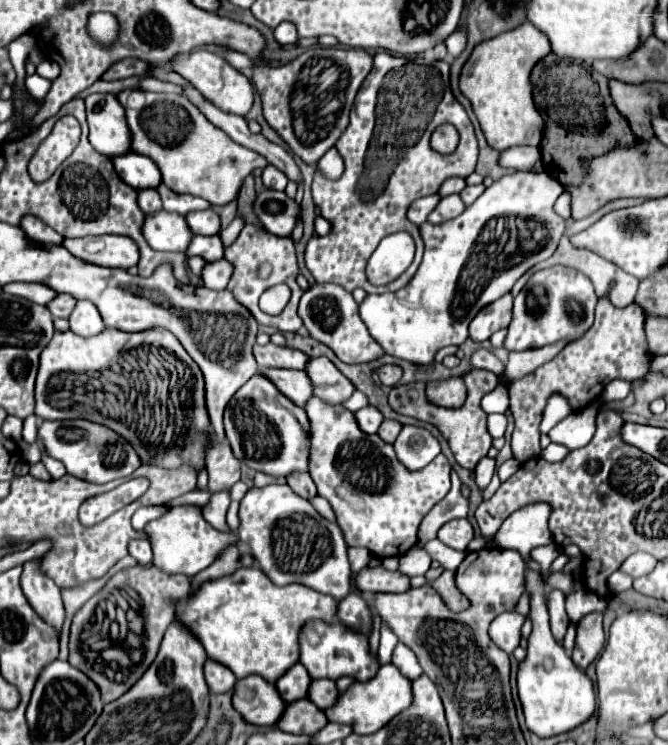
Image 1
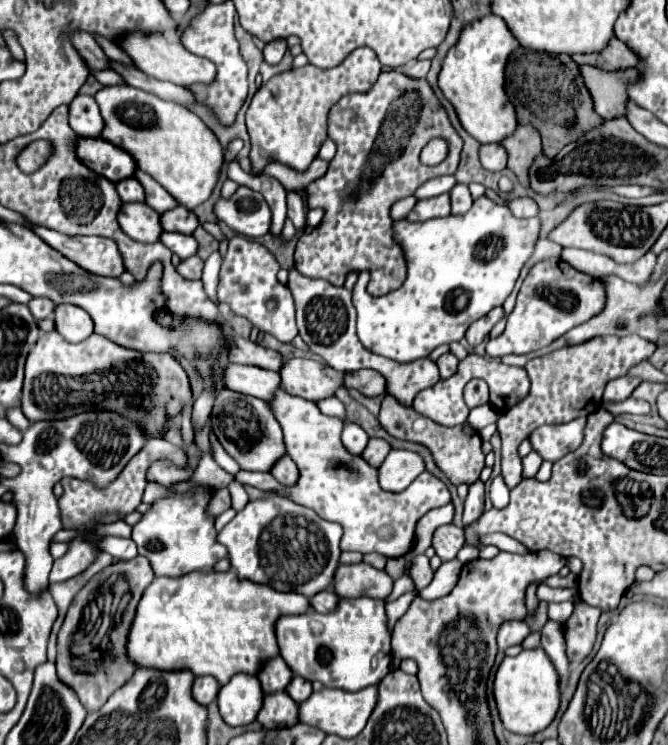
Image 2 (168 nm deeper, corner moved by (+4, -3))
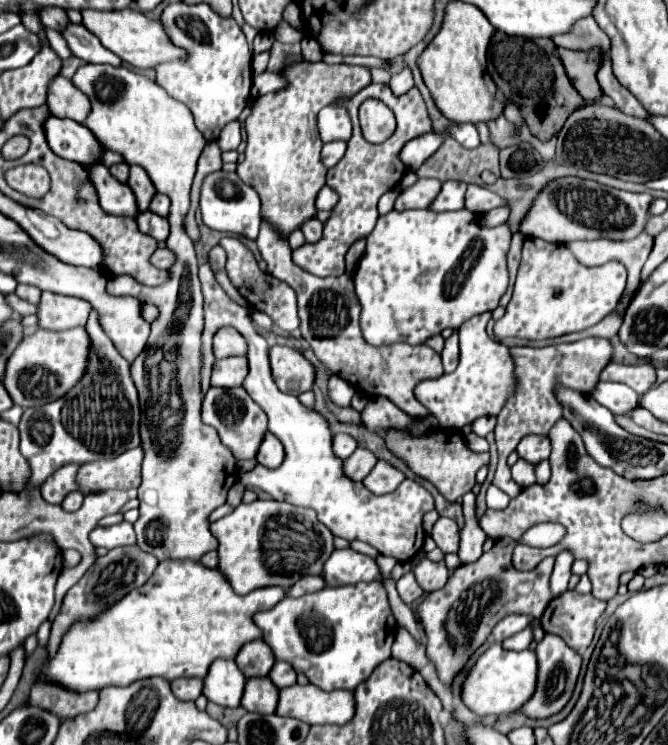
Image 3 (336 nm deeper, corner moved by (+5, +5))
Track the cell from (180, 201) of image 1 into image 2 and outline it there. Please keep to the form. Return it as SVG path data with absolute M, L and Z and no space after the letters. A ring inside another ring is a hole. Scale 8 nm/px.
M136 170L134 172L134 178L138 178L138 182L142 184L142 188L144 188L144 196L146 196L146 204L150 206L150 208L154 208L156 212L166 212L166 208L174 208L174 206L178 206L176 204L176 200L158 184L158 182L154 182L146 172L142 172L142 170Z

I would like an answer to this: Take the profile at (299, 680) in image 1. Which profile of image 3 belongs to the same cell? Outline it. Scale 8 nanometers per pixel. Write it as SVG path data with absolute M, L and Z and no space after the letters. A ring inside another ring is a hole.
M253 640L245 644L245 648L241 648L235 662L239 670L245 674L245 678L261 678L261 676L269 676L275 664L275 656L269 644L265 644L263 640Z

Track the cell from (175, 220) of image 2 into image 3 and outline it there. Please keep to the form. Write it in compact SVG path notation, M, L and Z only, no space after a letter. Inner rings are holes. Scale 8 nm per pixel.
M155 194L149 210L151 210L151 212L157 212L159 216L165 216L165 218L167 218L167 216L169 216L169 196L165 196L165 194Z

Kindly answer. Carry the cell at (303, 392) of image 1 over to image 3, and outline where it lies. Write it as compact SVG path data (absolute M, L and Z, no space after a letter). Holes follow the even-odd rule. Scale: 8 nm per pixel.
M241 356L215 360L213 374L211 374L211 386L221 386L221 388L243 386L247 370L249 370L249 364Z

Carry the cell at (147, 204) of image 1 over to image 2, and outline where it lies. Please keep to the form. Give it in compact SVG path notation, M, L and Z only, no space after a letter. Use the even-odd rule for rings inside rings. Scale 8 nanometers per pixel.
M124 178L124 180L116 182L116 190L118 190L118 196L122 202L144 202L142 186L134 178Z

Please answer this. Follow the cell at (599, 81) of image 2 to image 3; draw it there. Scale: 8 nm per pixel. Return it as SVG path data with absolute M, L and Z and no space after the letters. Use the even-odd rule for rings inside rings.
M559 48L559 56L565 64L569 80L579 90L579 94L585 100L599 100L603 92L597 80L597 72L601 68L603 52L597 48L593 48L591 52L573 52L573 50Z

